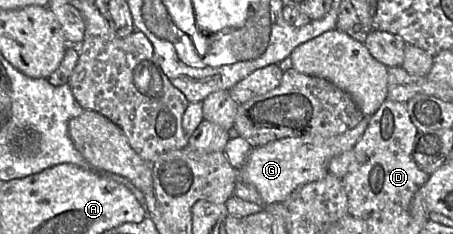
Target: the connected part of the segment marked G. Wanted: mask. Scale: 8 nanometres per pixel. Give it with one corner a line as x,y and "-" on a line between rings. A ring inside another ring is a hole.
365,116
355,128
336,136
305,135
254,147
239,171
238,178
255,186
264,204
283,203
302,185
323,179
329,173
330,160
353,149
363,136
369,121
370,116

